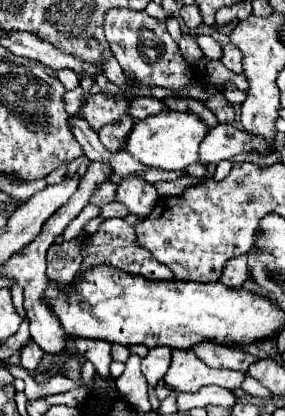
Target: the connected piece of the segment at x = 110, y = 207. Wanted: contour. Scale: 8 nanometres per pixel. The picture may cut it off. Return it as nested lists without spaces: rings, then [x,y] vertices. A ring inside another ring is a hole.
[[[115,202],[101,206],[101,214],[99,214],[99,218],[105,218],[105,220],[107,220],[107,218],[113,218],[113,216],[125,218],[127,212],[123,212],[123,206],[121,206],[121,204],[115,204]]]

